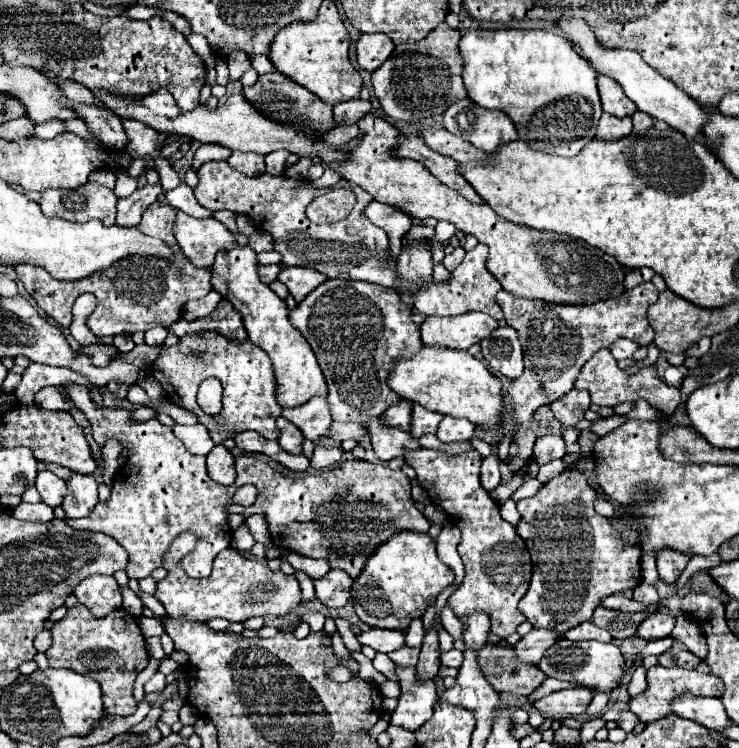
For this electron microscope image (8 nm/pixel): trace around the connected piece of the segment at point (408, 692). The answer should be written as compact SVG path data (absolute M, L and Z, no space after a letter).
M396 668L396 676L402 688L398 708L392 712L392 724L416 732L426 720L432 718L432 708L438 700L432 680L418 682L414 668Z

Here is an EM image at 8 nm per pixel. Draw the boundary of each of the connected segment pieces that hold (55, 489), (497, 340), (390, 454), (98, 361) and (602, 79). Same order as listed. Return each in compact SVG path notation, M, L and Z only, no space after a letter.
M42 470L38 472L38 478L36 478L36 488L42 496L42 502L56 508L62 504L64 496L66 496L66 482L60 480L56 474L48 472L48 470Z
M496 328L488 338L480 342L480 348L484 360L494 372L500 372L510 380L516 380L522 374L522 348L514 328Z
M380 418L370 420L366 424L366 428L370 430L376 456L384 462L388 462L396 456L406 456L410 450L420 448L420 442L416 438L412 438L410 434L406 434L398 428L384 428L384 424L380 424Z
M88 346L88 348L82 348L82 352L86 352L92 358L92 364L106 366L116 354L116 348L114 346Z
M602 74L598 76L598 92L600 92L604 112L614 114L618 118L630 116L636 112L636 104L624 94L622 86L610 76L602 76Z

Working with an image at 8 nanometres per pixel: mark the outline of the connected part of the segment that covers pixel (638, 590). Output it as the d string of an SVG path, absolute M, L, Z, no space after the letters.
M640 582L640 584L634 588L634 600L646 602L646 604L654 604L654 602L658 602L660 598L658 598L658 592L656 592L654 586Z

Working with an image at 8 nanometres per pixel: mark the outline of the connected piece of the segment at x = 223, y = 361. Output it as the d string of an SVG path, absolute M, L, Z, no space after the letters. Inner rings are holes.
M202 332L196 336L184 336L176 346L164 346L160 358L152 364L152 376L162 384L170 402L190 410L198 416L198 422L210 430L214 444L222 444L226 438L236 436L244 430L260 432L266 440L278 440L276 420L280 416L280 406L276 402L274 374L270 368L270 358L250 340L244 344L234 344L224 340L218 332ZM214 376L222 382L224 398L218 416L208 416L196 404L196 392L202 380Z

